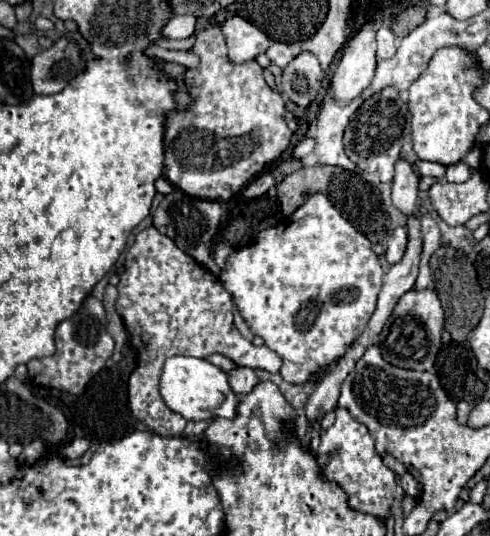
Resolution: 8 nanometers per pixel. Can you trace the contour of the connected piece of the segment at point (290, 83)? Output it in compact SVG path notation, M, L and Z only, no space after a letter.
M301 52L285 70L281 90L301 108L315 102L323 86L323 70L311 52Z

